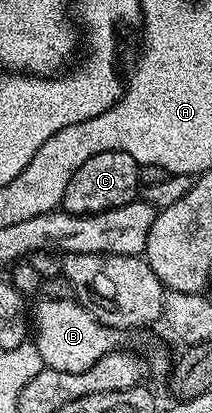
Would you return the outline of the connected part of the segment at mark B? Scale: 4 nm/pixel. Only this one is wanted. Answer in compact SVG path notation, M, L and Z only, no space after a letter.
M41 298L34 311L34 346L39 351L45 367L59 372L85 372L109 351L117 350L123 343L123 332L102 325L77 300Z

